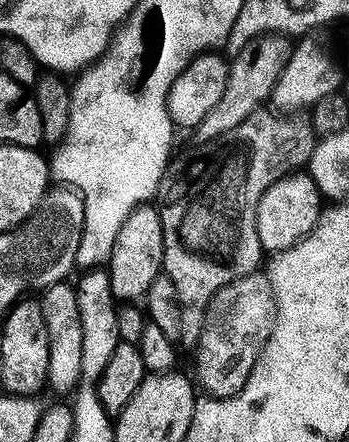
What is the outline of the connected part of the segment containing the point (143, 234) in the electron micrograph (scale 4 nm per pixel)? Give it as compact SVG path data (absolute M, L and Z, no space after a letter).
M152 202L142 203L130 213L127 221L123 221L115 237L115 245L111 249L107 270L114 299L118 301L140 300L149 292L151 281L155 281L155 277L162 274L162 261L163 225L160 210Z

